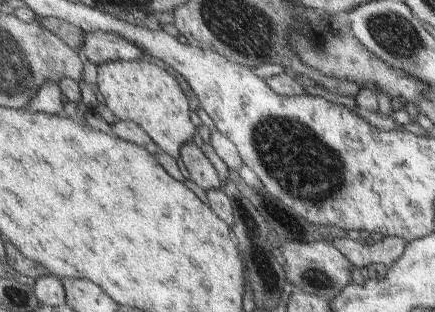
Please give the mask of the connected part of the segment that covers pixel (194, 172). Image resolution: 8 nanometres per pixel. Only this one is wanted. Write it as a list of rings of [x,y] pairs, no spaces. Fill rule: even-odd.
[[[187,142],[183,145],[179,153],[180,161],[184,165],[184,169],[188,171],[190,179],[200,189],[213,190],[221,189],[222,181],[218,177],[214,166],[204,156],[204,153],[197,147],[194,142]]]

